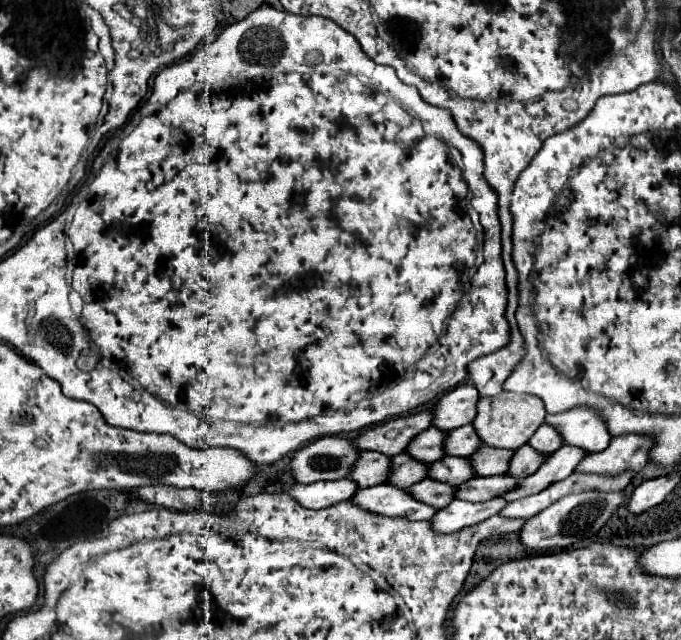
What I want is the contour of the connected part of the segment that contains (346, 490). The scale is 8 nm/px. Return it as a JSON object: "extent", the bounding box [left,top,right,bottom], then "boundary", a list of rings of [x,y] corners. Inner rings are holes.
{"extent":[290,478,358,508],"boundary":[[[352,478],[334,480],[334,482],[314,482],[314,484],[296,484],[290,490],[290,496],[306,508],[330,508],[338,502],[350,500],[358,492],[358,484]]]}

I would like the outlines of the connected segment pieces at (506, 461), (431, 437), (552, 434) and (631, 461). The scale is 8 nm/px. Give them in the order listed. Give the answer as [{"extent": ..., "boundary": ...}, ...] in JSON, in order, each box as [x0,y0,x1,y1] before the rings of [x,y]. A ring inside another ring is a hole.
[{"extent":[470,446,514,476],"boundary":[[[482,446],[476,454],[470,456],[474,470],[480,476],[496,476],[496,474],[506,474],[510,468],[510,460],[514,456],[514,450],[504,450],[504,448],[492,448],[492,446]]]},{"extent":[408,426,446,464],"boundary":[[[430,426],[430,430],[424,430],[422,434],[418,434],[414,438],[414,442],[410,442],[408,446],[408,454],[412,454],[414,458],[432,464],[438,462],[440,458],[446,456],[444,452],[444,444],[446,444],[446,434],[444,430],[438,430],[436,426]]]},{"extent":[528,424,564,454],"boundary":[[[542,424],[542,426],[534,432],[534,436],[530,438],[528,444],[530,444],[532,448],[540,450],[542,454],[552,454],[552,452],[556,452],[564,442],[562,442],[562,434],[560,434],[554,426]]]},{"extent":[576,434,654,476],"boundary":[[[638,434],[616,436],[606,450],[588,454],[576,470],[606,476],[616,476],[624,470],[640,472],[650,460],[646,458],[646,450],[650,450],[650,446],[654,446],[654,438],[638,438]]]}]

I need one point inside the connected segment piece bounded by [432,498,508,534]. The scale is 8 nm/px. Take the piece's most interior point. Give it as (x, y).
(458, 514)

